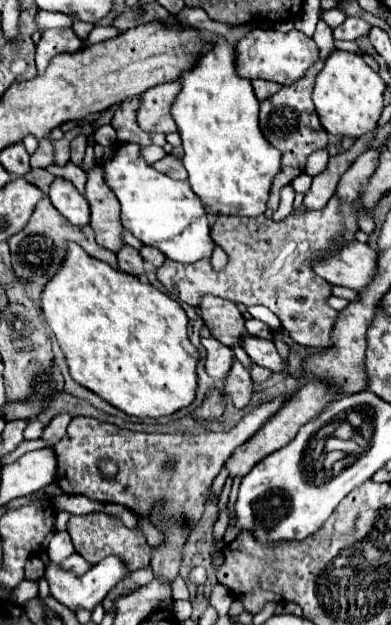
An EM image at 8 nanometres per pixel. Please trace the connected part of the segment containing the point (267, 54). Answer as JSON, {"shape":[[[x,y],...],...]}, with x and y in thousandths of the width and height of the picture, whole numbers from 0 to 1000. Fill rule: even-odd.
{"shape":[[[652,45],[627,61],[616,61],[601,74],[606,80],[606,115],[621,125],[652,128],[703,128],[714,134],[749,134],[760,125],[780,118],[780,112],[816,96],[816,77],[801,67],[801,61],[785,61],[765,48],[744,51],[708,51],[708,48],[673,48]]]}

